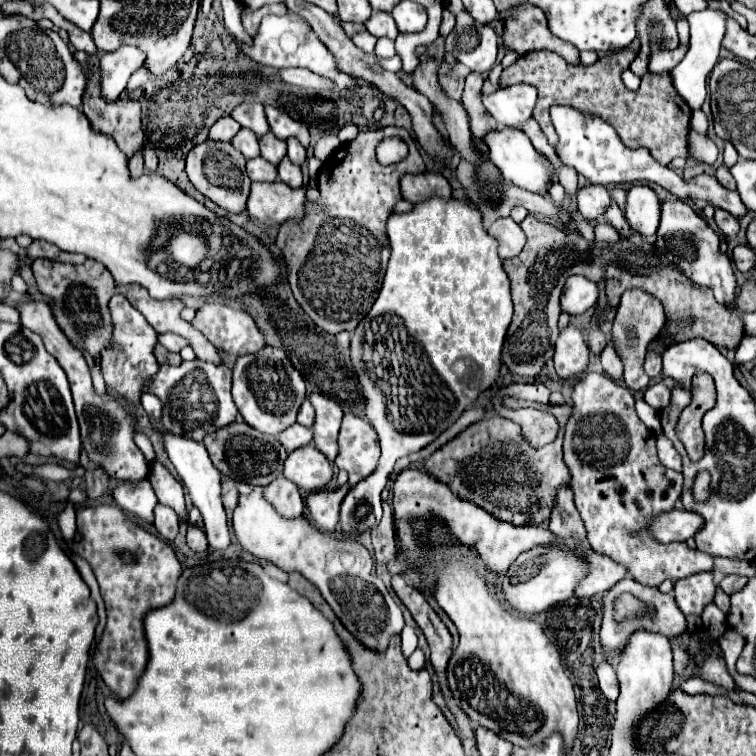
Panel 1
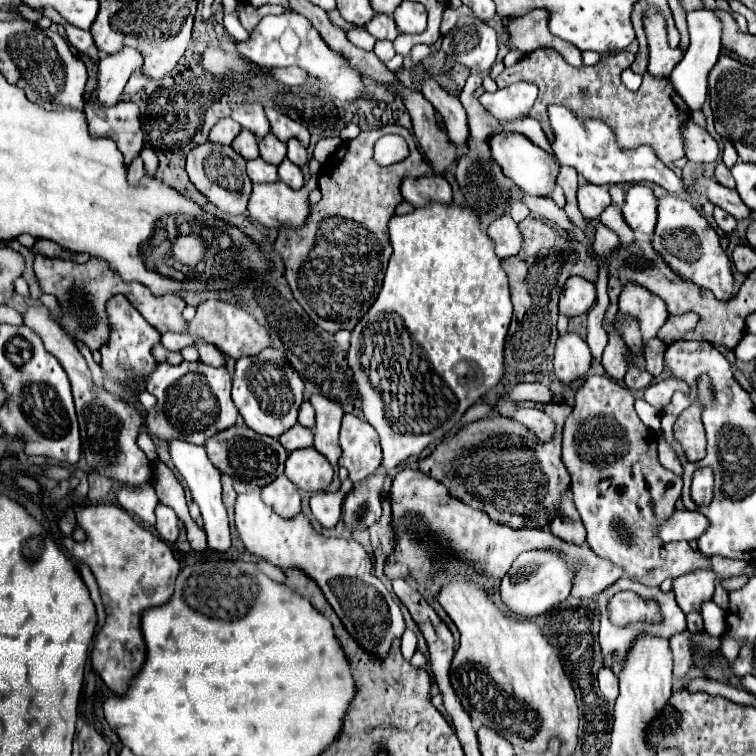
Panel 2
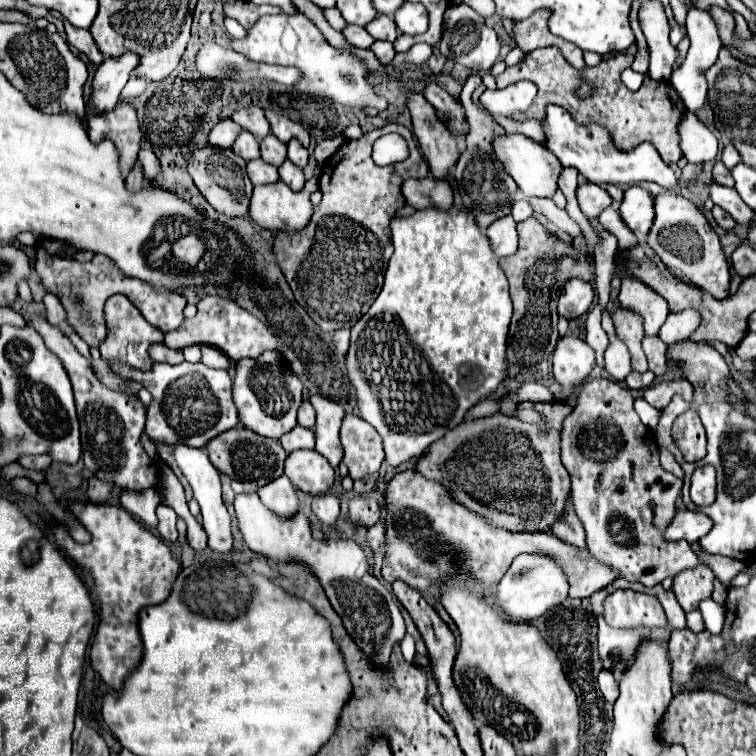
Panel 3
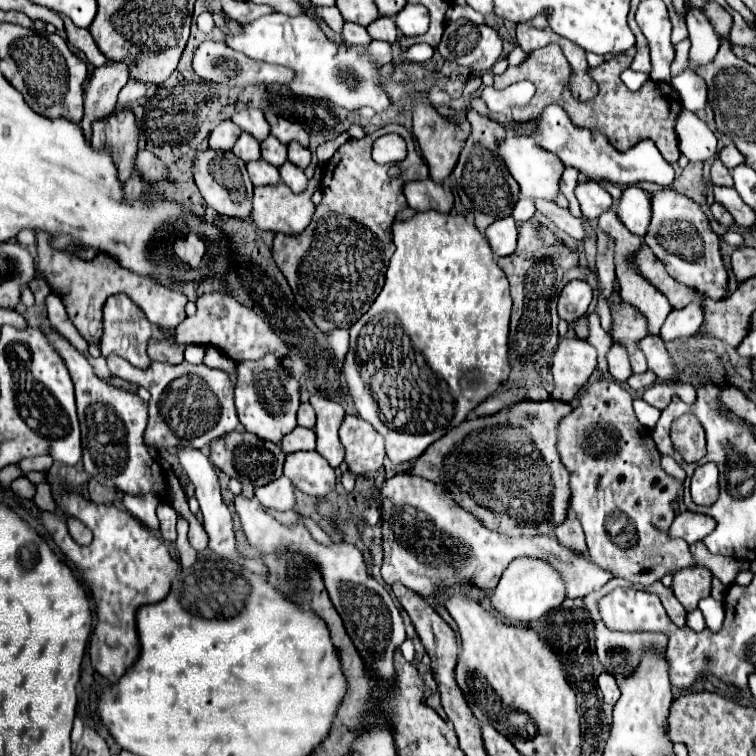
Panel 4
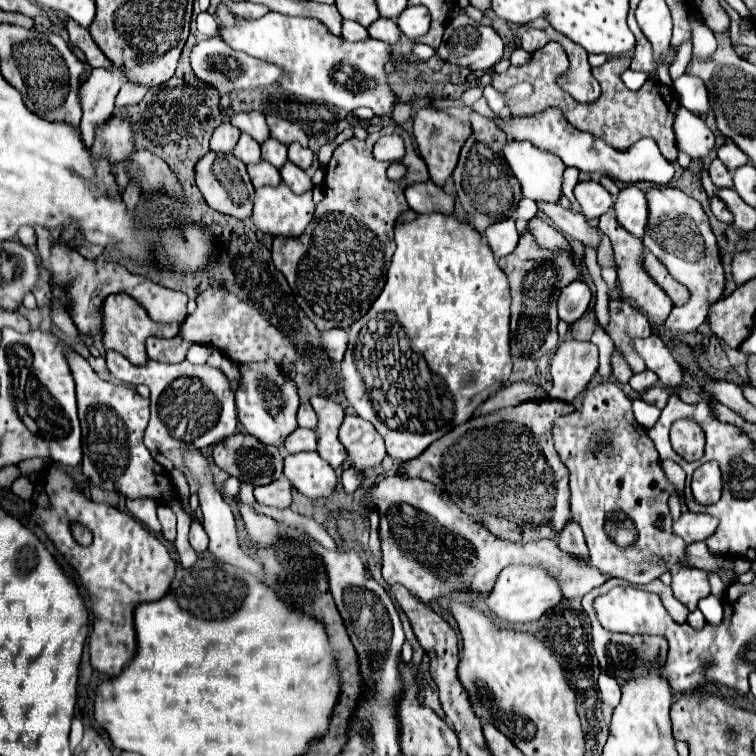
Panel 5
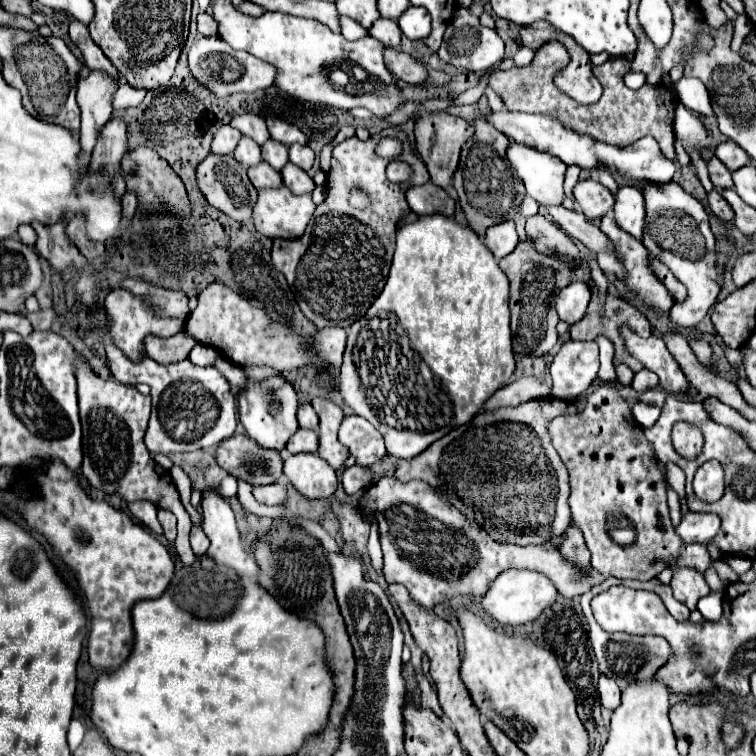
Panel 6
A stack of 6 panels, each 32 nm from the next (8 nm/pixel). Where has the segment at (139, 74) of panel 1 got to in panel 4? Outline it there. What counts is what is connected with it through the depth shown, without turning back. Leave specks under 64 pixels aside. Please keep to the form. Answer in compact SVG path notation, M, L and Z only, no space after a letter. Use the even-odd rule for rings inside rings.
M129 79L118 96L118 106L126 106L126 104L142 98L146 90L147 85L144 82Z

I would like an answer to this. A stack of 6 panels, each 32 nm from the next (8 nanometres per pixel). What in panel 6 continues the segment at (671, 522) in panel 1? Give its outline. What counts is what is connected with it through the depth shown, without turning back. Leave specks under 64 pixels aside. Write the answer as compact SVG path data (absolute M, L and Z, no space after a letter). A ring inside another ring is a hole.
M686 512L682 516L680 526L676 528L676 532L686 544L694 544L694 542L706 544L708 540L712 540L712 536L716 536L718 530L720 530L720 516L696 514L696 512Z

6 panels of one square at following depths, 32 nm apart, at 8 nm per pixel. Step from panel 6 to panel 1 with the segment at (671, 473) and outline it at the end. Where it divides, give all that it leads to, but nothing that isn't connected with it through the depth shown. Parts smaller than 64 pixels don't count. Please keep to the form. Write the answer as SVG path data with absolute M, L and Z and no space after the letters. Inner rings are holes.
M658 436L658 458L666 468L682 472L682 460L666 436Z

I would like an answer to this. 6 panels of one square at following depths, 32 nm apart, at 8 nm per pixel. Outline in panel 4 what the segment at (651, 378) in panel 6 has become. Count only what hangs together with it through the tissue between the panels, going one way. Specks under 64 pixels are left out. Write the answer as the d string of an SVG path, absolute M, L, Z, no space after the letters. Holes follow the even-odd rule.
M647 370L644 373L636 374L633 373L630 378L628 378L628 386L634 388L634 390L646 390L650 388L654 382L656 382L657 376L651 371Z

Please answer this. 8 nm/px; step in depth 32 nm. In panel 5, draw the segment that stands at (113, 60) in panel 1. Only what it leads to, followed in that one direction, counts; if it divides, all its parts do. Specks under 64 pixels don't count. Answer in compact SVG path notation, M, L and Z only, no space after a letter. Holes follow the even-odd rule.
M96 68L80 84L80 106L82 106L82 124L80 134L84 146L90 150L96 124L104 124L114 110L114 98L118 90L126 84L126 76L120 68L104 70Z

